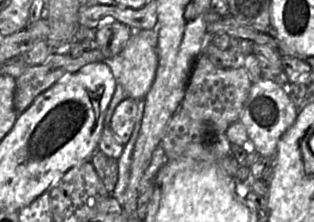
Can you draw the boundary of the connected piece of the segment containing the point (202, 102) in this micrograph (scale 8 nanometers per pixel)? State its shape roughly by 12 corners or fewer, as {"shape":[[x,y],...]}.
{"shape":[[194,63],[180,108],[227,130],[251,86],[244,67]]}

